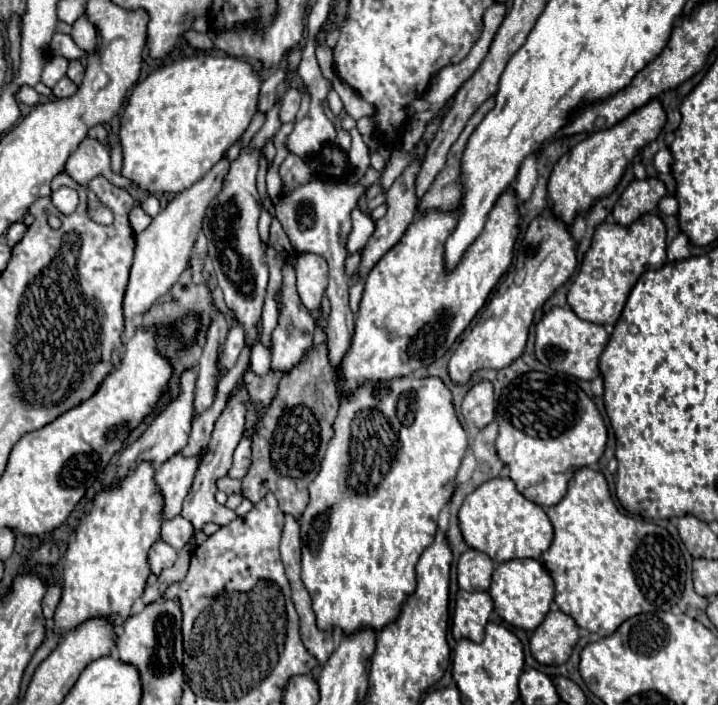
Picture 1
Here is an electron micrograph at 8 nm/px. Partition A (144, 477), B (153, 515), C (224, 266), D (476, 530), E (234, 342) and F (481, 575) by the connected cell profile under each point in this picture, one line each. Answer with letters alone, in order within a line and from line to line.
A B
C
D
E
F

